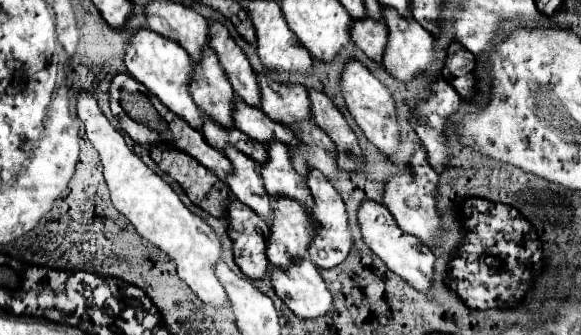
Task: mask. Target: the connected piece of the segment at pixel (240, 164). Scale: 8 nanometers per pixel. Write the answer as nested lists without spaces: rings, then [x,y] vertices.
[[[228,149],[226,157],[234,165],[232,177],[226,179],[232,195],[240,203],[250,207],[256,215],[270,219],[272,217],[270,195],[264,189],[264,181],[262,181],[258,165],[254,165],[254,161],[250,161],[250,157],[246,157],[244,153],[238,153],[236,149]]]

